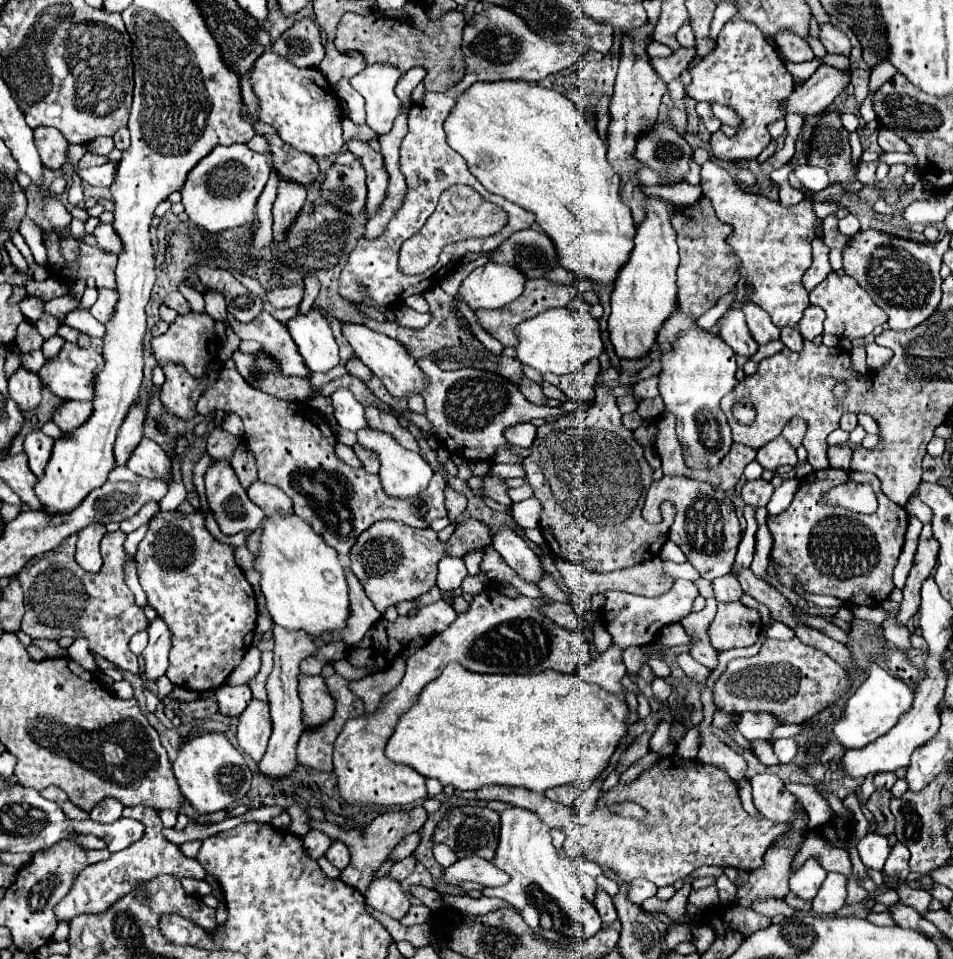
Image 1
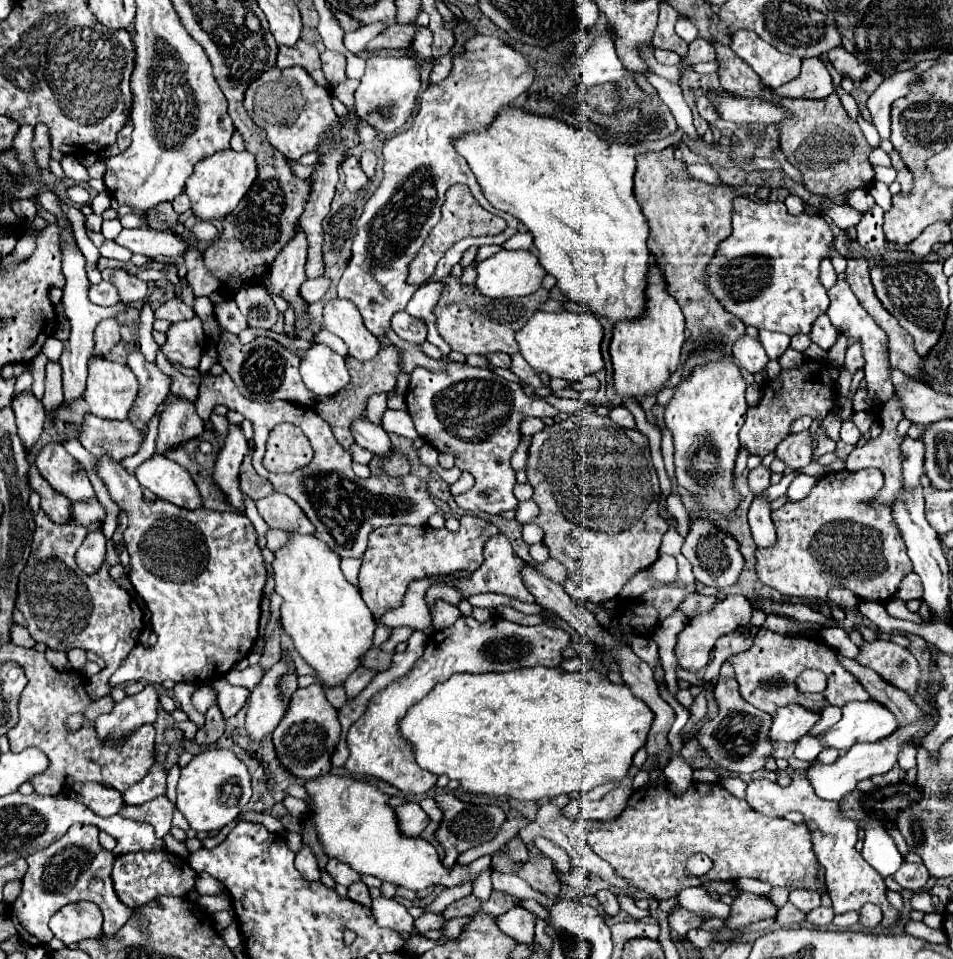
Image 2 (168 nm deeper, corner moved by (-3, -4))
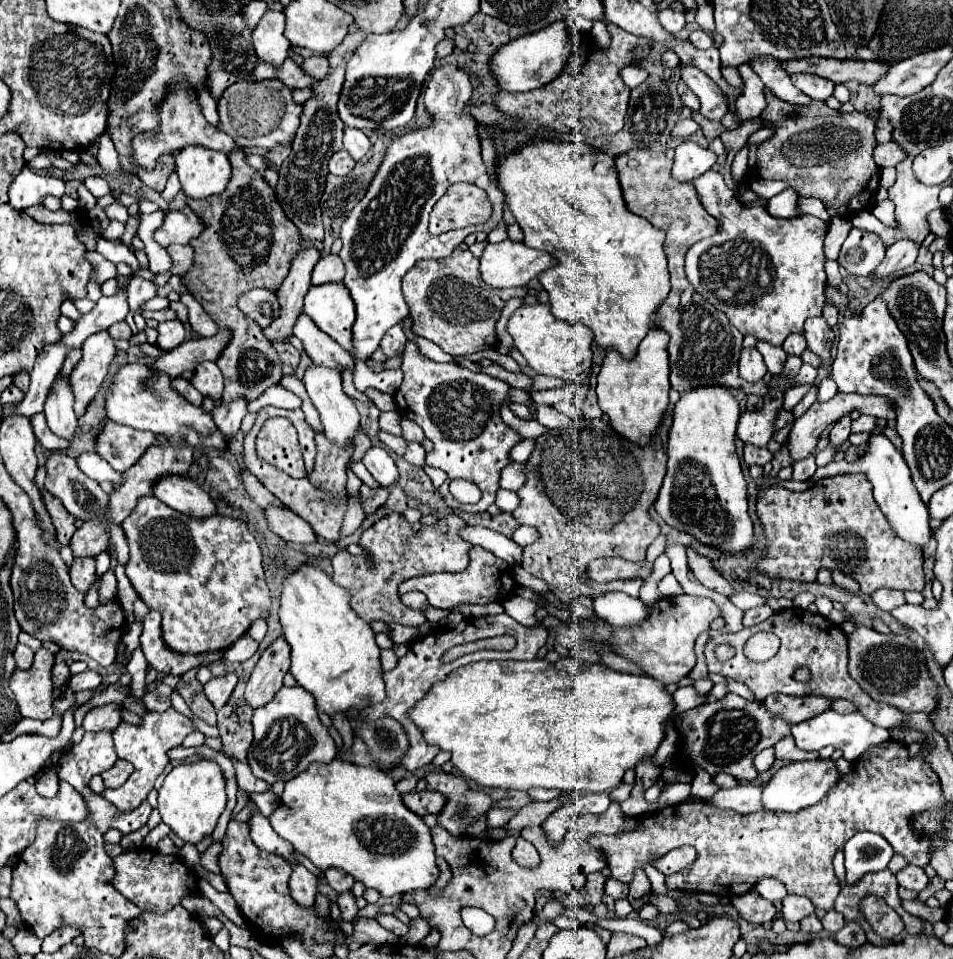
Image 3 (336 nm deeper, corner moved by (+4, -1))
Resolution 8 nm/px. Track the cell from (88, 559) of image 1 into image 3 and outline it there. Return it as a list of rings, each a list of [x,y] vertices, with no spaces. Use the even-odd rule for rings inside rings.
[[[89,557],[89,559],[83,559],[83,561],[73,561],[69,575],[71,575],[71,583],[75,585],[75,589],[79,589],[85,595],[89,591],[89,587],[97,581],[95,559]]]

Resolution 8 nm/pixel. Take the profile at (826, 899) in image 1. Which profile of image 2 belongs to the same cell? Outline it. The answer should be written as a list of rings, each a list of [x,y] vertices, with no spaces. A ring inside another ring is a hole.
[[[824,906],[814,908],[814,910],[808,912],[808,916],[806,916],[808,922],[818,924],[818,926],[828,926],[828,924],[832,922],[832,918],[834,918],[834,910],[832,910],[832,908],[824,908]]]

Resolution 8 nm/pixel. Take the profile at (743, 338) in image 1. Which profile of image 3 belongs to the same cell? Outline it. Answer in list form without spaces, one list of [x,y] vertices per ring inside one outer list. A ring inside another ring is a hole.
[[[743,349],[741,359],[739,359],[739,373],[749,383],[757,383],[763,379],[767,369],[765,369],[763,357],[757,349]]]

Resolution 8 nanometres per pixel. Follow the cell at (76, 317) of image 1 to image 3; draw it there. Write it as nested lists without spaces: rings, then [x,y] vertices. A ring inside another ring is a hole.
[[[175,319],[175,321],[159,323],[157,333],[159,333],[157,347],[161,347],[163,351],[171,351],[171,349],[175,349],[175,347],[179,347],[183,343],[187,331],[185,331],[183,323],[179,319]]]

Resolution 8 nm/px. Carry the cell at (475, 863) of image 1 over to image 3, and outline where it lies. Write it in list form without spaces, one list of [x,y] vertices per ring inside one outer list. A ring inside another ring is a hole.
[[[335,717],[333,725],[343,737],[343,747],[337,751],[337,757],[331,763],[311,763],[303,773],[285,783],[279,807],[269,815],[273,829],[317,869],[343,869],[367,889],[377,889],[383,897],[433,887],[439,877],[439,869],[435,865],[435,845],[431,841],[429,827],[419,815],[403,805],[401,793],[395,789],[395,781],[387,773],[379,771],[377,767],[355,765],[351,761],[339,759],[339,755],[351,747],[353,731],[345,717]]]

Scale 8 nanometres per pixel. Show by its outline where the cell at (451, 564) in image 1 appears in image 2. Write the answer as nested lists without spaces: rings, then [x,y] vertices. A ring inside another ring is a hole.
[[[436,600],[432,604],[432,624],[436,630],[444,630],[448,626],[452,626],[458,618],[460,618],[460,610],[458,606],[446,602],[446,600]]]

